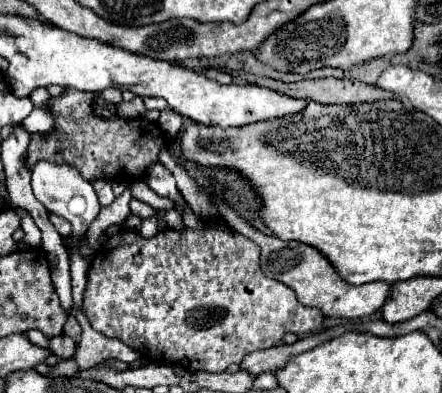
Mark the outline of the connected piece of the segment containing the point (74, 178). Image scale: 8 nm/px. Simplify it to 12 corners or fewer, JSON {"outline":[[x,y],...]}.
{"outline":[[37,161],[33,193],[73,225],[73,301],[83,311],[89,263],[77,241],[101,211],[93,185],[67,163]]}

